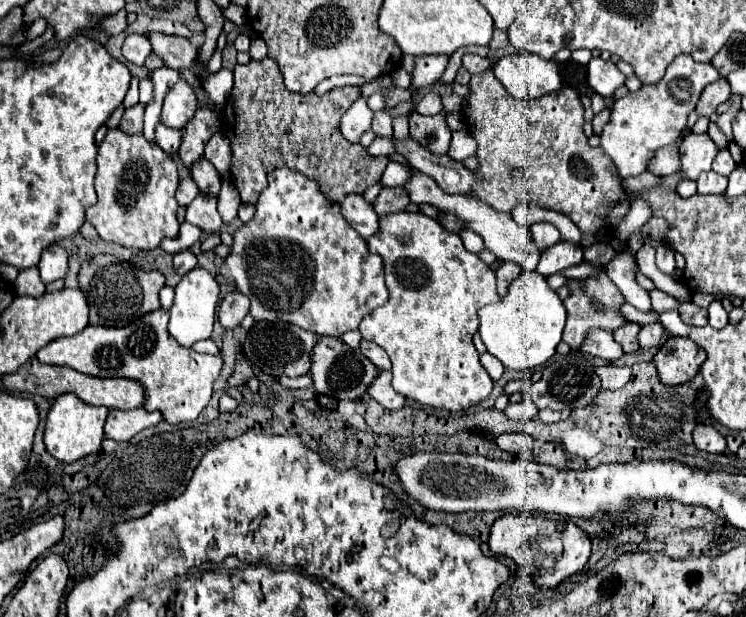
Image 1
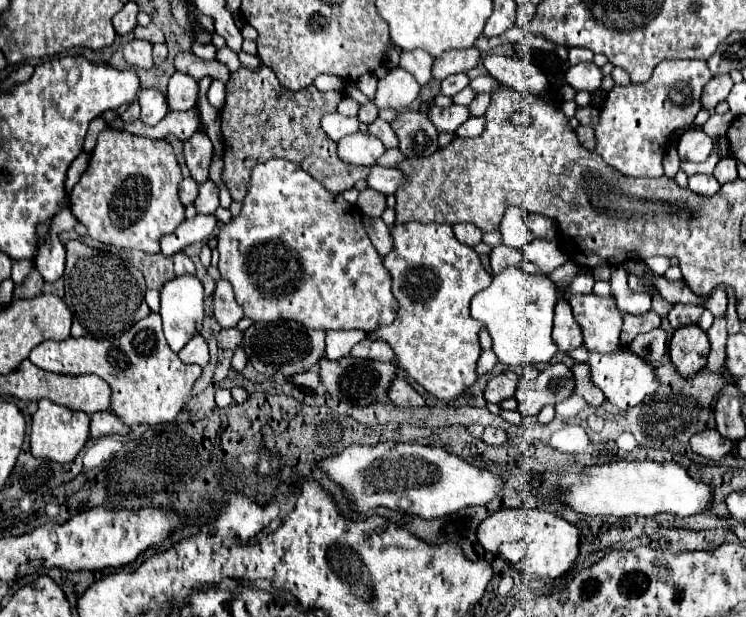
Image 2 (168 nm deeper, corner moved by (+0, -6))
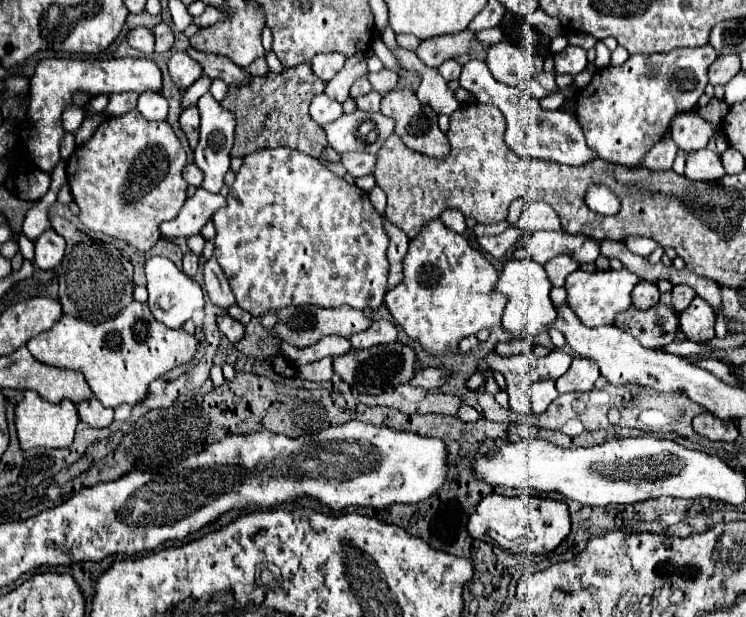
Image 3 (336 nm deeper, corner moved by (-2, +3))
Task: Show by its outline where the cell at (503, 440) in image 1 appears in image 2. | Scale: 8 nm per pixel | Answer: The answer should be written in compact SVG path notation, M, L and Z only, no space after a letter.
M487 426L481 434L481 440L487 442L487 444L493 444L493 446L499 446L503 442L507 442L507 434L501 430L501 428L491 428Z

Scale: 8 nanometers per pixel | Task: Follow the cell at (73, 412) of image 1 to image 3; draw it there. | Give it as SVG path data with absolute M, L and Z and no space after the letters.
M25 391L25 399L17 403L15 407L15 425L17 425L17 437L21 443L21 449L35 449L35 447L45 447L45 449L67 449L73 445L75 439L75 429L79 423L79 413L75 403L69 399L53 405L45 401L37 391Z

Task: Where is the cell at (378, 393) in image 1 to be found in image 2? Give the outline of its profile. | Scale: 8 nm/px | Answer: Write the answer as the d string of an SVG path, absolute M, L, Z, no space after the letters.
M397 376L393 380L389 398L397 406L425 406L425 398L403 376Z

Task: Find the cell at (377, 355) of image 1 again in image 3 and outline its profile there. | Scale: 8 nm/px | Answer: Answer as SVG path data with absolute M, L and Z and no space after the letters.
M379 319L379 321L373 321L369 329L355 333L349 341L355 349L367 349L367 347L373 347L373 345L395 343L397 341L397 327L391 321Z

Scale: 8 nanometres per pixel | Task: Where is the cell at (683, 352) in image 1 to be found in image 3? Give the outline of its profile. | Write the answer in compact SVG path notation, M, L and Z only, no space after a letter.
M695 297L691 305L679 315L681 331L693 343L711 341L715 337L713 323L715 323L715 311L701 297Z

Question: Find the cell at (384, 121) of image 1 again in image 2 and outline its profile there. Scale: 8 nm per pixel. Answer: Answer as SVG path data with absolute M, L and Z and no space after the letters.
M365 102L365 104L361 104L357 118L359 118L361 122L365 122L365 124L371 124L371 122L377 118L377 106L375 106L373 102Z

